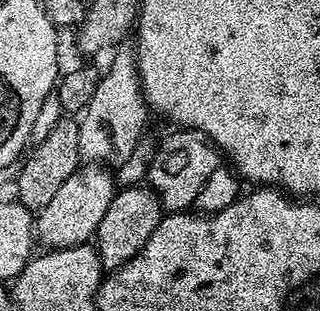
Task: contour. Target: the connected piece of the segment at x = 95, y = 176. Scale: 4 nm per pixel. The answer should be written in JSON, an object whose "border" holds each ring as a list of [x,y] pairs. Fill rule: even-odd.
{"border":[[[83,166],[78,172],[65,178],[61,190],[57,190],[49,206],[38,209],[34,217],[34,235],[44,249],[72,248],[78,244],[88,243],[94,237],[109,202],[113,202],[117,189],[115,177],[106,167]]]}

